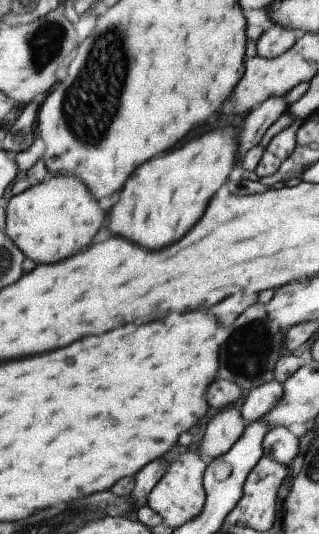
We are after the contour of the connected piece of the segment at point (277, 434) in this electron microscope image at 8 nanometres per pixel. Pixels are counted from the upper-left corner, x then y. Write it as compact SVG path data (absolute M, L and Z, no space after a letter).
M274 426L264 436L262 448L266 458L289 465L298 456L300 440L286 426Z

